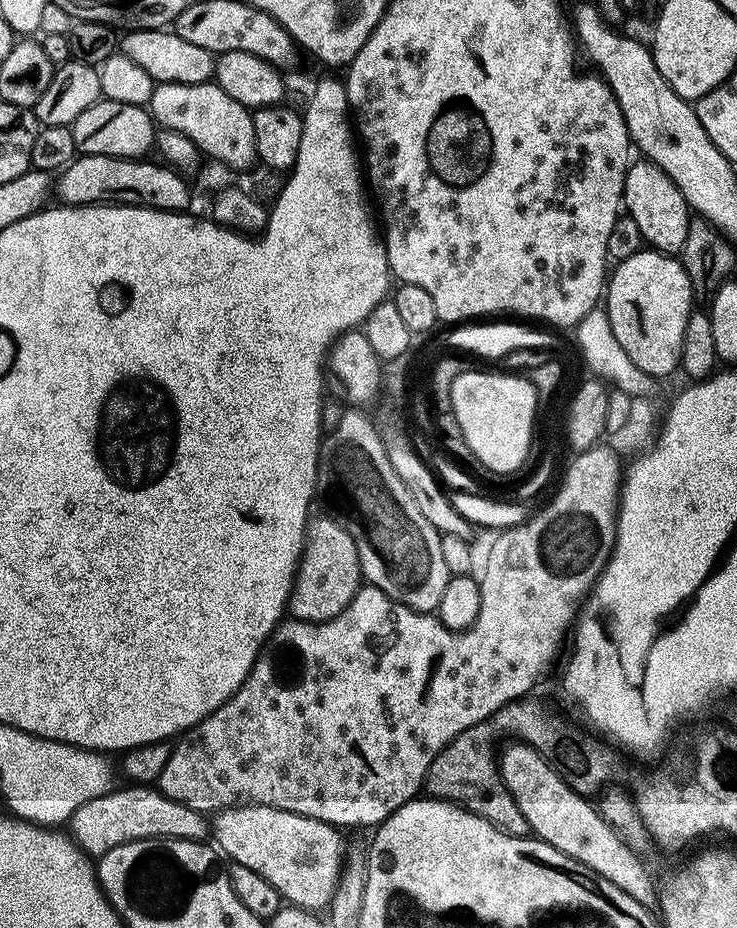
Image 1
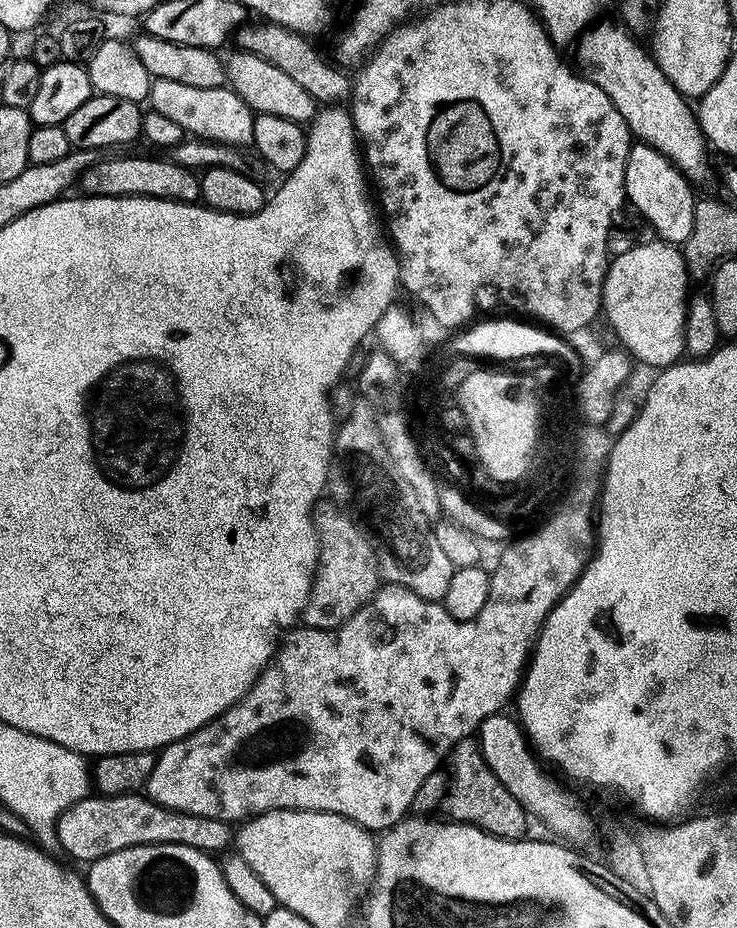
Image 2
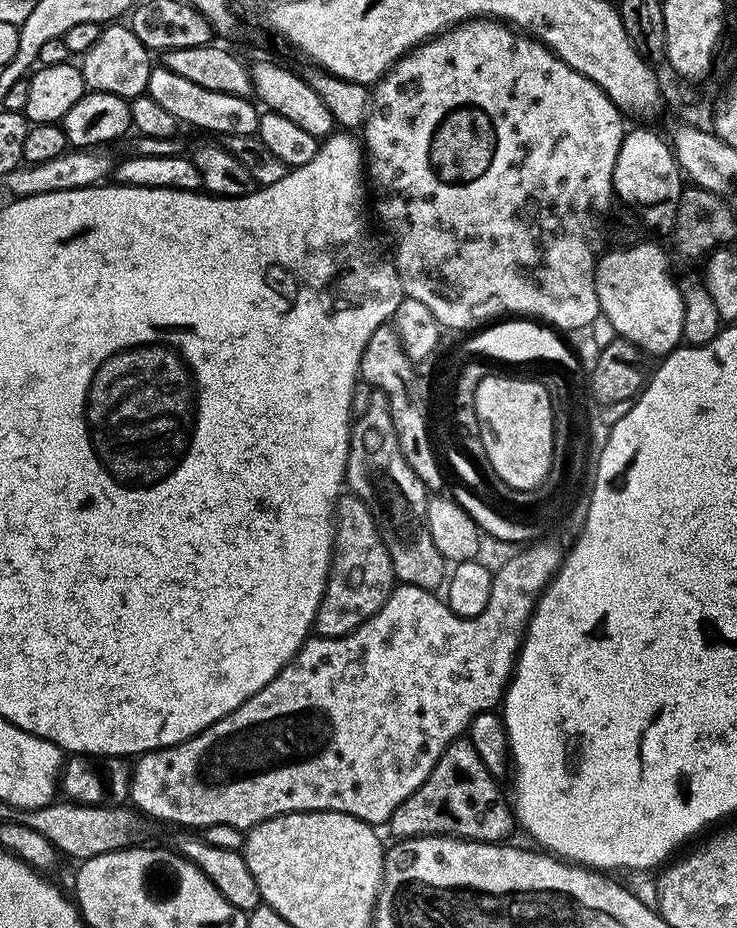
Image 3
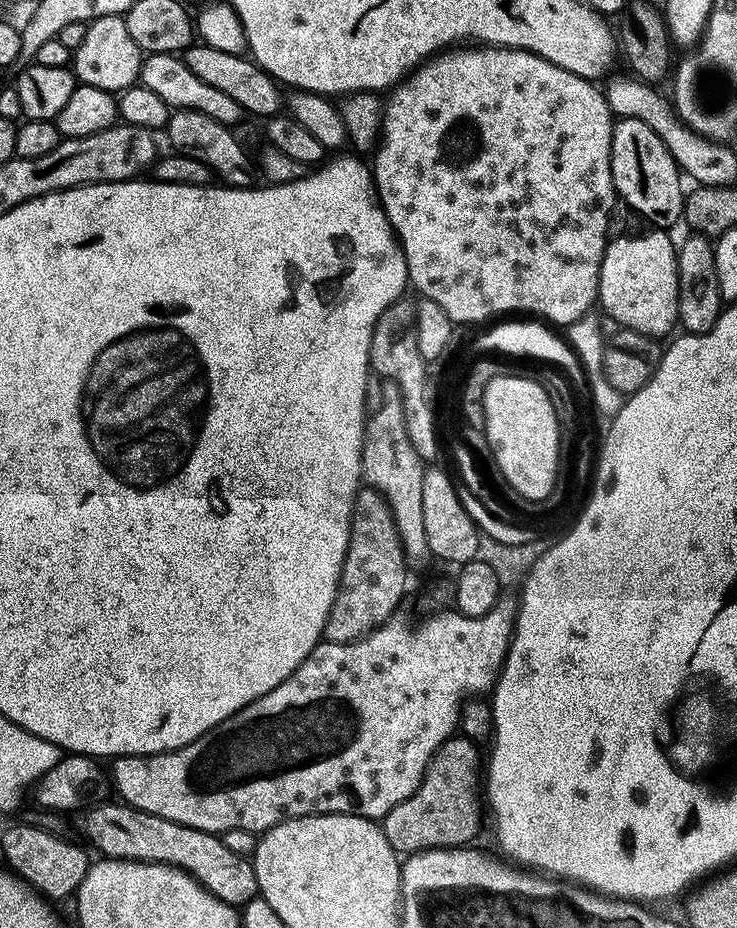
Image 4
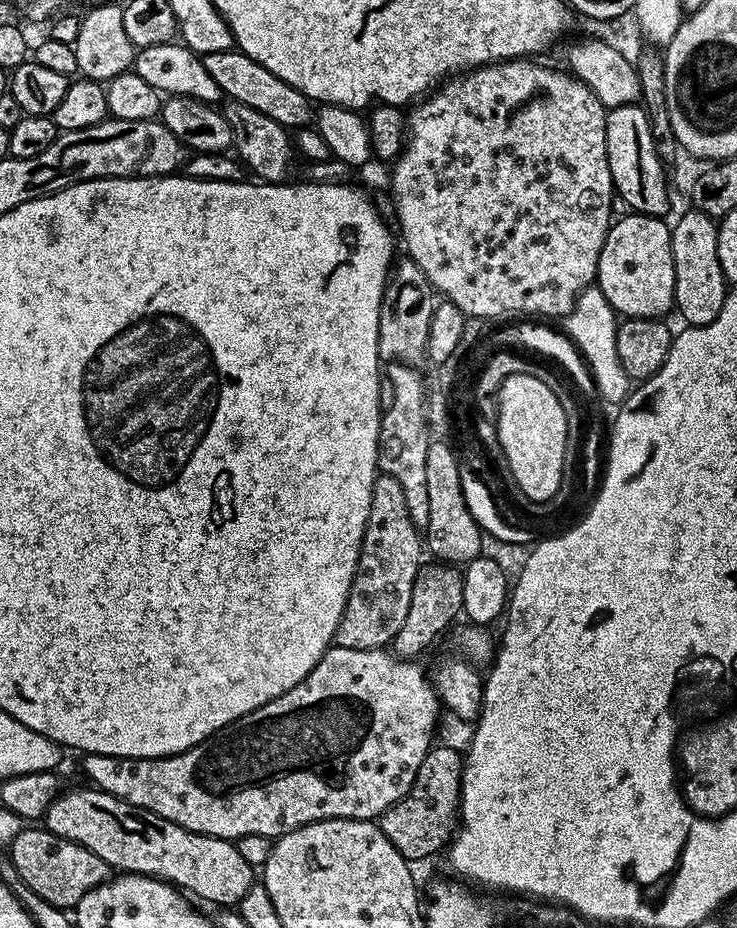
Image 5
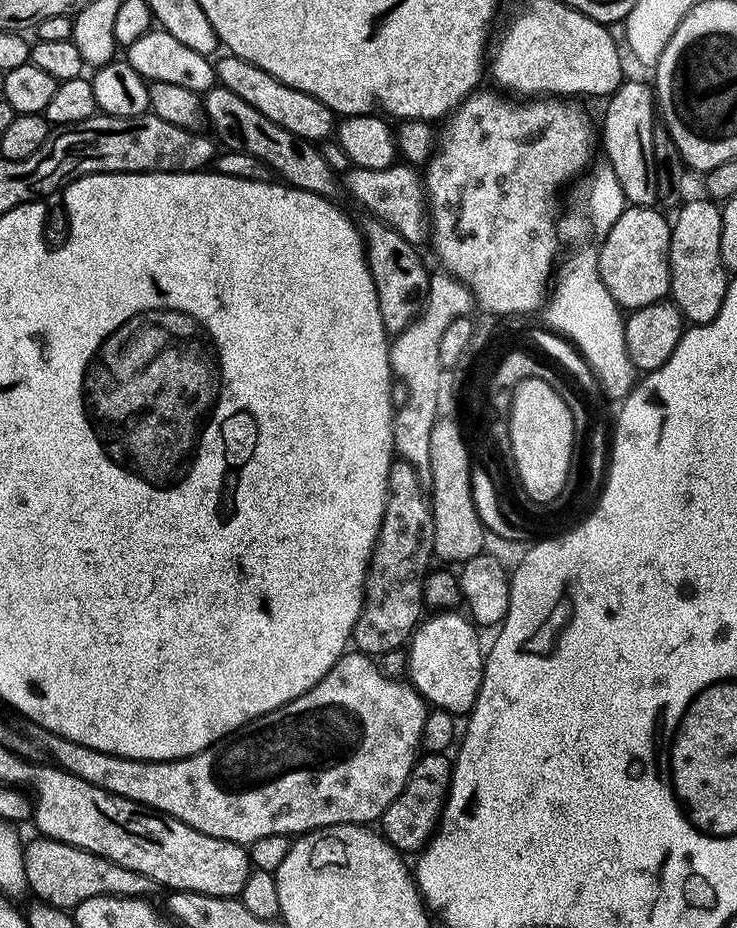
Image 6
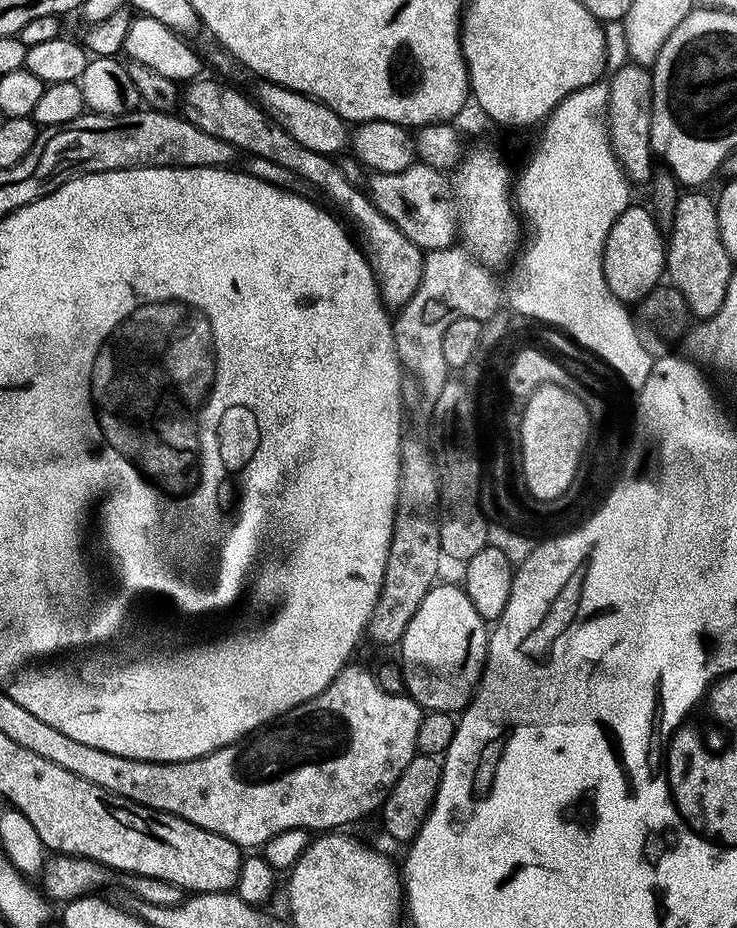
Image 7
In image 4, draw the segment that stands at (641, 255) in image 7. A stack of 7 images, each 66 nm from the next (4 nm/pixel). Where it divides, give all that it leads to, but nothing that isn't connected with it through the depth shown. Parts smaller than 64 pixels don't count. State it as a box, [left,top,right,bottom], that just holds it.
[599,230,678,338]

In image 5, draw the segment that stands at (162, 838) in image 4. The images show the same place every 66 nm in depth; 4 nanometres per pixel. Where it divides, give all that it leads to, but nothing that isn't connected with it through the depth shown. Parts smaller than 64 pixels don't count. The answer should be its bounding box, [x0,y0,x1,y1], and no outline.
[46,786,254,906]

